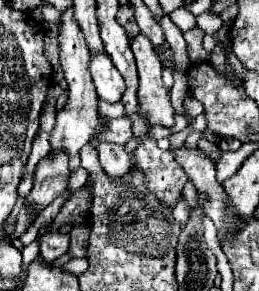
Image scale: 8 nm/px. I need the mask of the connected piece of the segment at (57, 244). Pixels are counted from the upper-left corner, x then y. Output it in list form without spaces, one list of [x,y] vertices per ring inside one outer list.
[[[61,231],[45,233],[41,235],[41,255],[47,257],[47,261],[53,261],[69,251],[69,243],[71,243],[69,233],[61,233]]]

